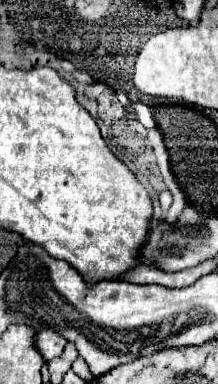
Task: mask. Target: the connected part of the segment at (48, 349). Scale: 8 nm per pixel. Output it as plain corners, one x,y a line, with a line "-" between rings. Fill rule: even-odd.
42,329
34,335
34,347
38,349
38,353
46,359
46,361
52,361
54,357
58,357
64,347
66,347
66,339
50,329

